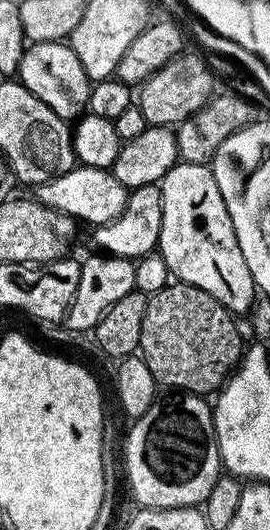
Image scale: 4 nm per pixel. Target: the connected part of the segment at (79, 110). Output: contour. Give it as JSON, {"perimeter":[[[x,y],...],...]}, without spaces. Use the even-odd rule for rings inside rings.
{"perimeter":[[[58,40],[29,43],[22,54],[18,79],[63,120],[72,122],[85,115],[92,84],[86,70],[82,70],[82,62],[78,62],[78,54],[74,54],[71,43]]]}

